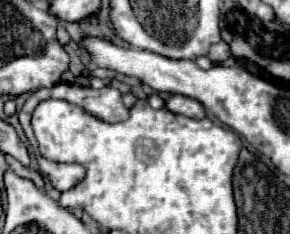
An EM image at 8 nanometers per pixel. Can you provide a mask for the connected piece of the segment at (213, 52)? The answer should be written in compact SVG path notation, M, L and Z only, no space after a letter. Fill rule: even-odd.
M219 41L219 43L215 43L215 45L209 49L209 55L207 55L207 57L217 65L217 63L223 63L229 55L231 55L229 45L227 45L225 41Z

